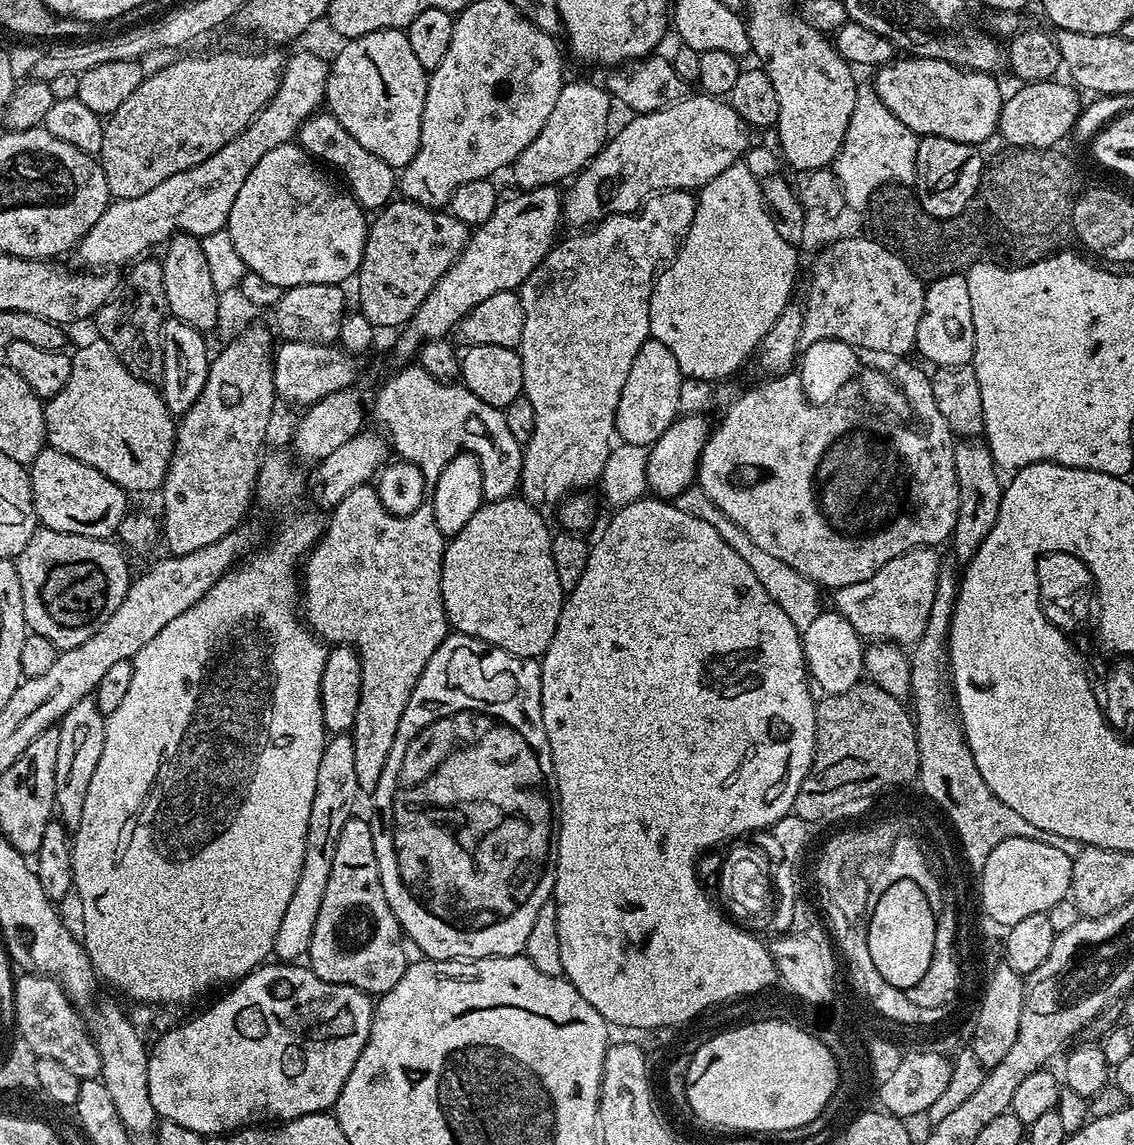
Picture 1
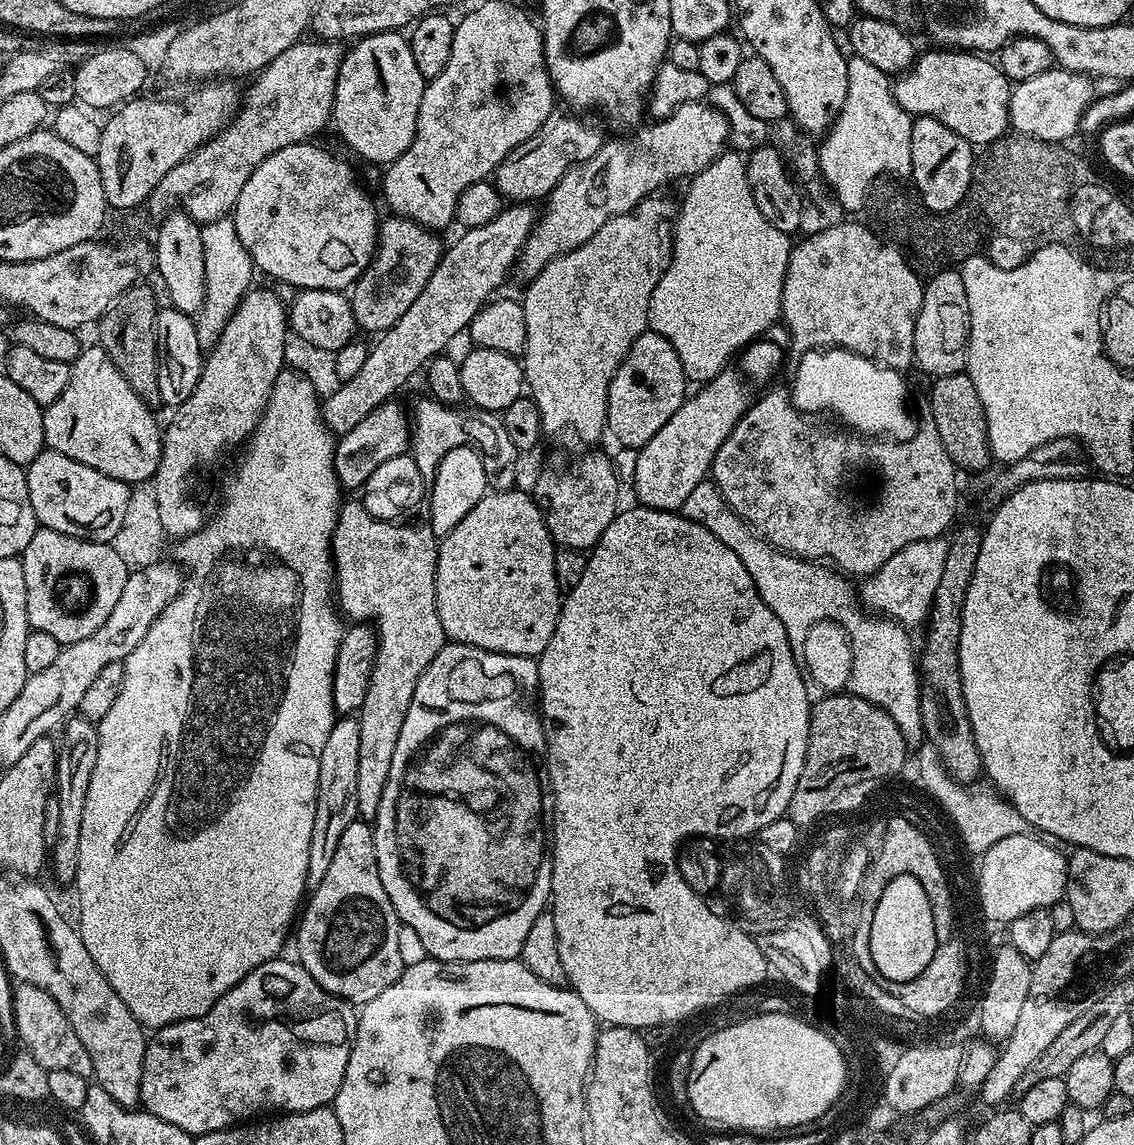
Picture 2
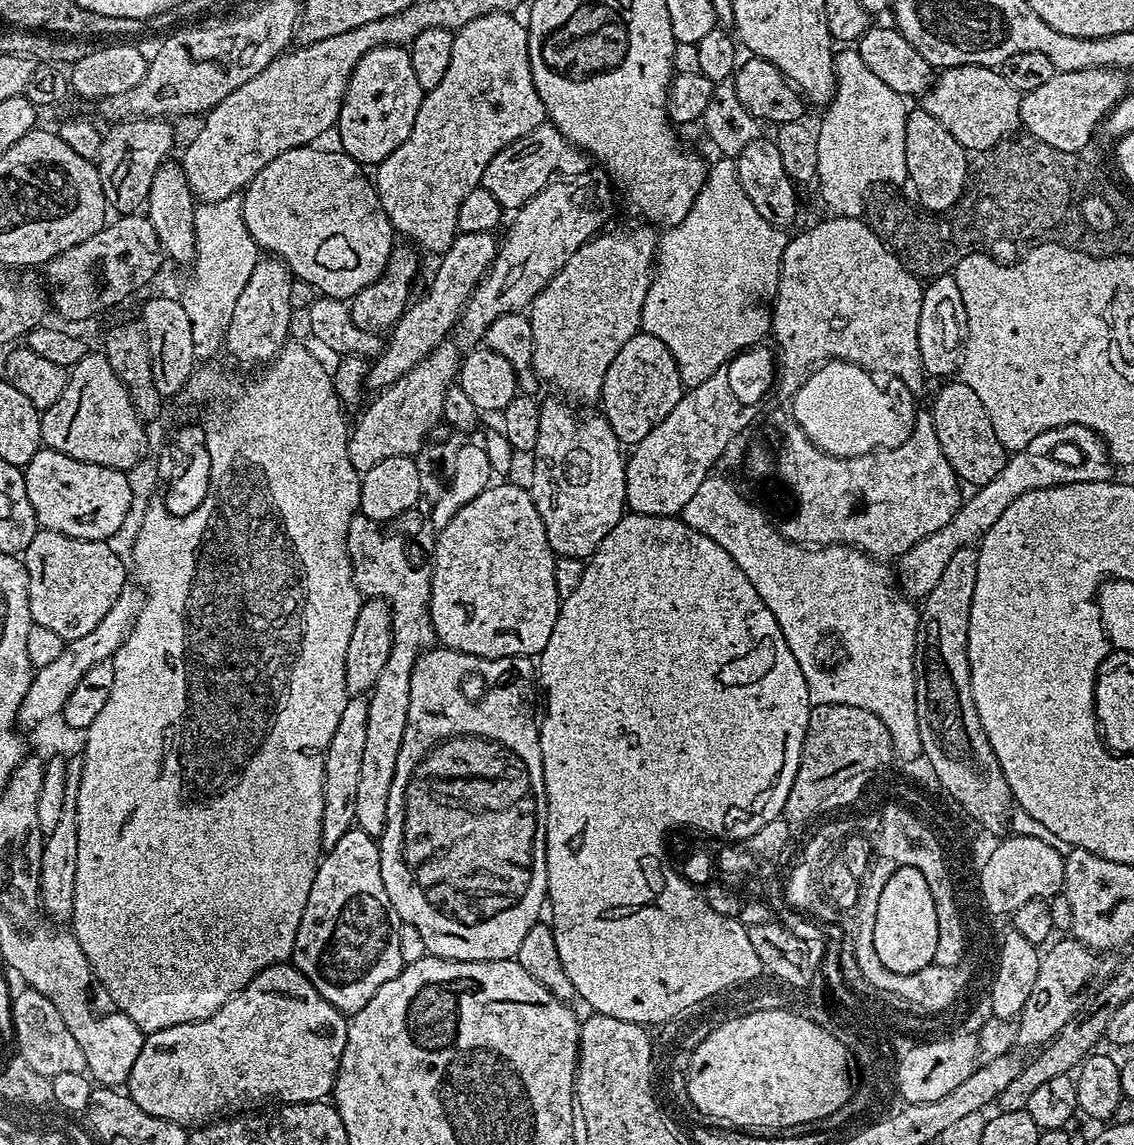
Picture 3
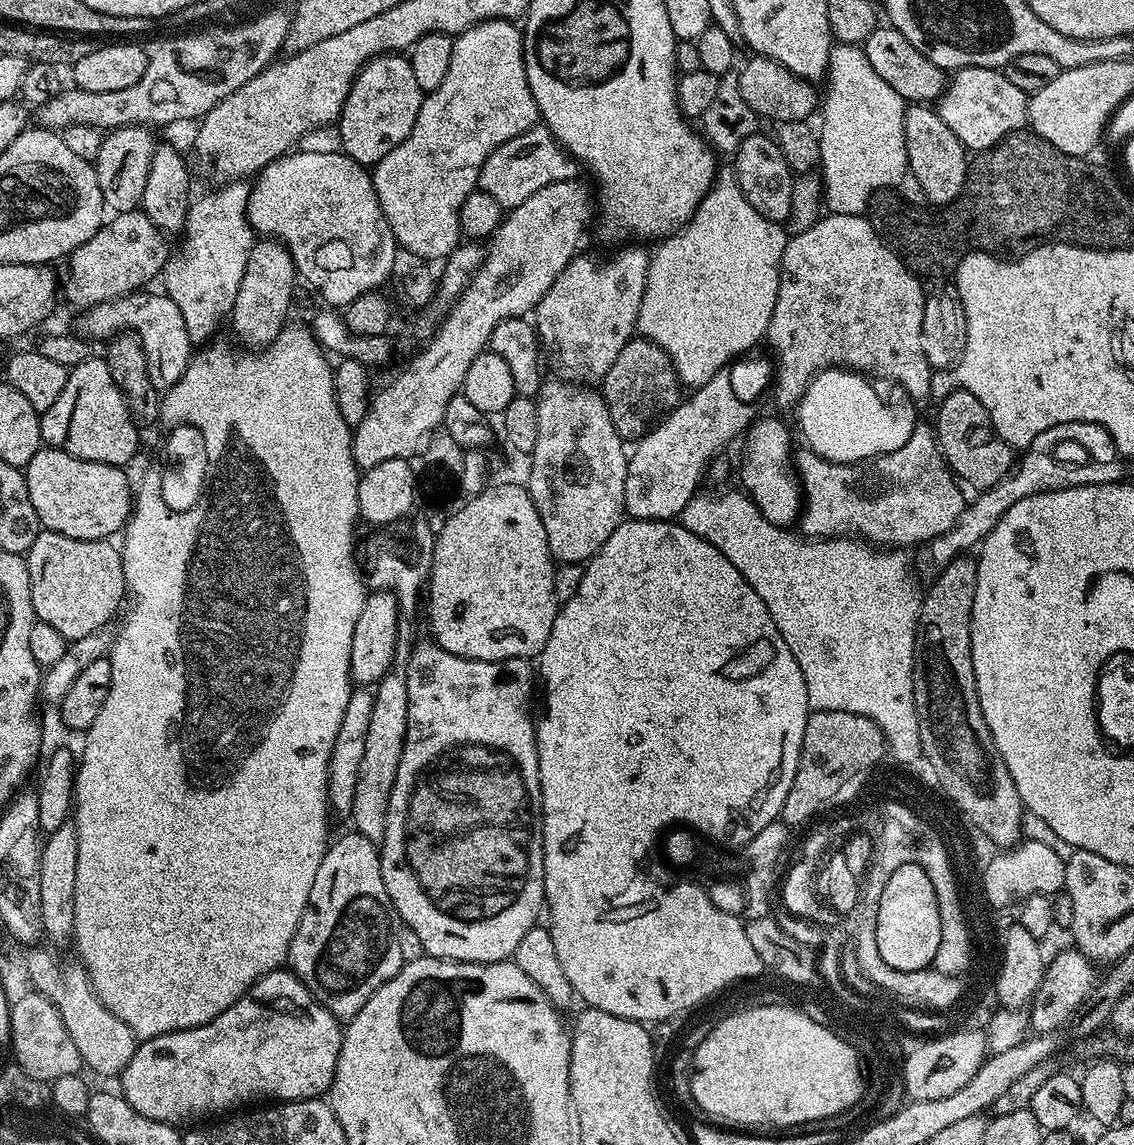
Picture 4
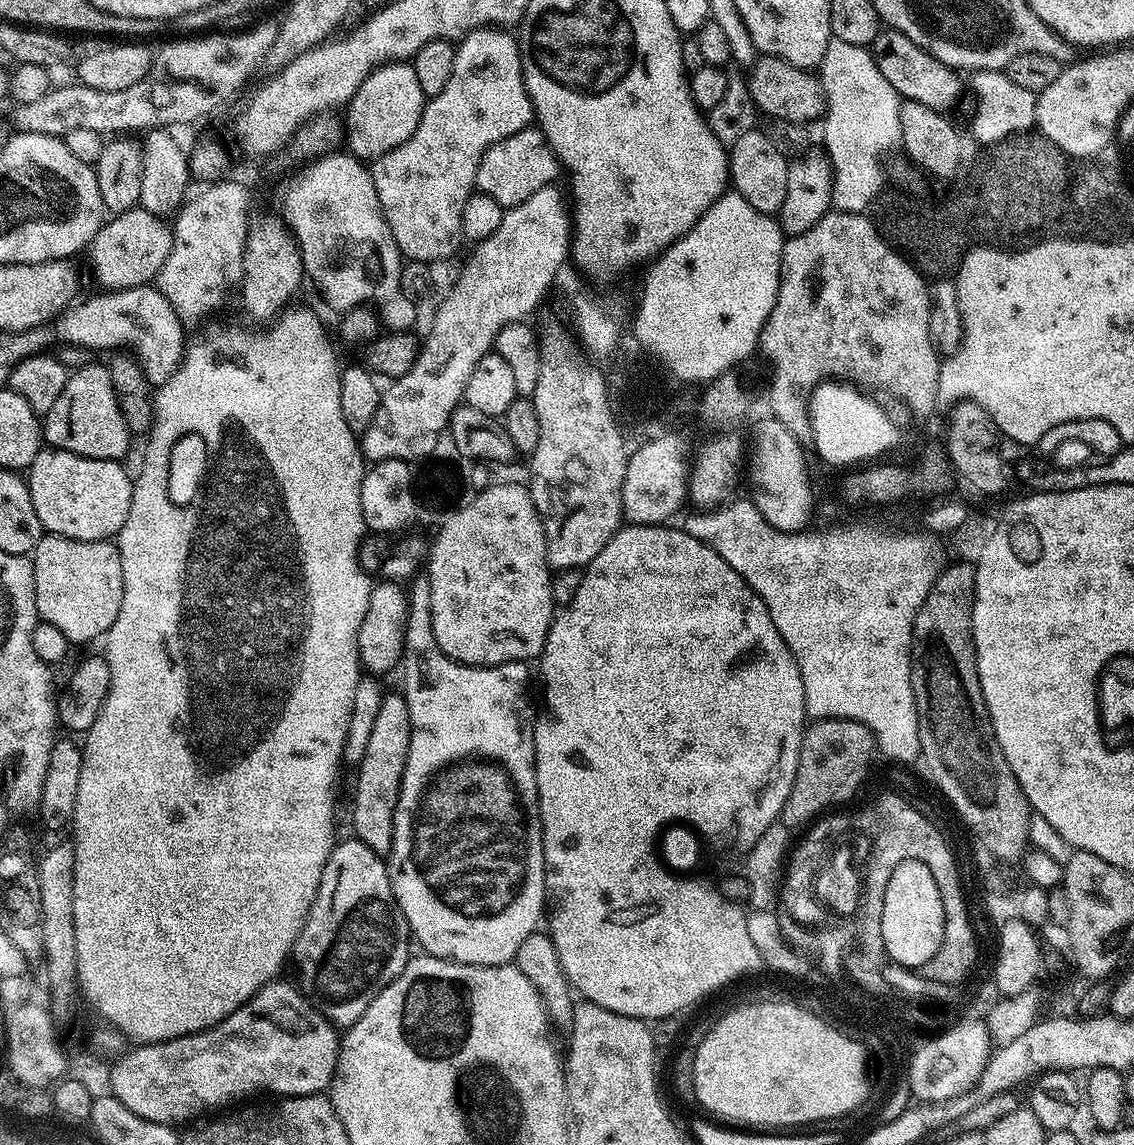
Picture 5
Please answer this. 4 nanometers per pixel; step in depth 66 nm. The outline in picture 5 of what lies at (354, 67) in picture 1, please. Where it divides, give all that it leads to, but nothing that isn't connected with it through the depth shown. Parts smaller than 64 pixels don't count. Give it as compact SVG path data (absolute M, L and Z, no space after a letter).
M411 63L383 64L381 68L376 68L366 78L366 82L358 86L346 105L347 151L357 160L371 162L394 150L394 146L402 146L402 142L406 142L406 138L410 138L410 134L414 134L420 124L425 103L422 86L418 86L418 77L415 76Z

